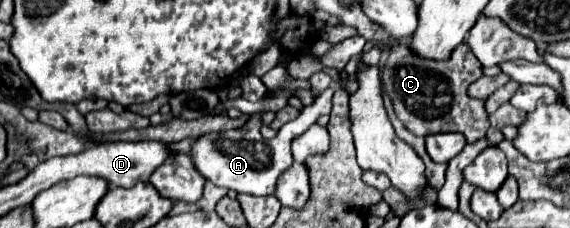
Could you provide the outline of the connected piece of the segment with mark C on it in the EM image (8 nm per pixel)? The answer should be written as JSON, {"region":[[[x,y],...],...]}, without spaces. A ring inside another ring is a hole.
{"region":[[[400,43],[394,47],[388,65],[384,67],[384,85],[386,93],[394,103],[398,119],[414,135],[432,135],[458,131],[466,137],[468,143],[482,139],[490,127],[488,113],[484,111],[482,99],[468,97],[468,85],[482,77],[482,65],[474,59],[474,53],[466,43],[460,43],[448,61],[430,61],[414,55],[408,45]]]}

